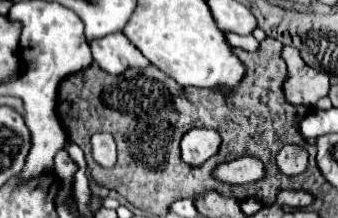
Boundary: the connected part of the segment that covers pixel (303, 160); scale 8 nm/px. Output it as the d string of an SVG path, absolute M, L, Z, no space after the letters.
M285 145L277 155L277 167L285 175L299 175L307 169L309 153L301 145Z

